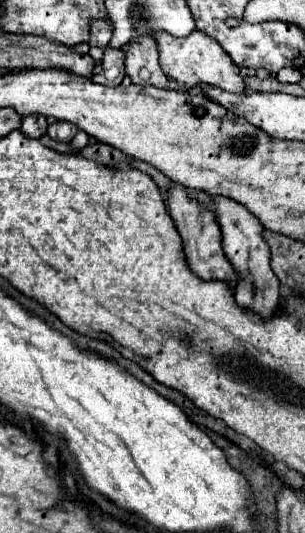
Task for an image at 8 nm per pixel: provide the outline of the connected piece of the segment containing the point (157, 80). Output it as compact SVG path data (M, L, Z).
M141 35L125 45L125 71L137 85L167 87L167 77L155 51L155 39L149 35Z

